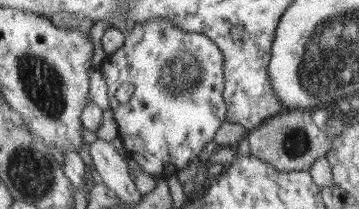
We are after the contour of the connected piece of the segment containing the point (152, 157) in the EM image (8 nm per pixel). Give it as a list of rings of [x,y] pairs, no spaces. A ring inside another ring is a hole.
[[[151,18],[137,26],[129,27],[130,33],[118,52],[106,57],[101,64],[101,74],[108,86],[108,99],[115,121],[119,125],[118,137],[122,140],[127,158],[133,159],[151,176],[165,180],[178,170],[187,167],[207,144],[223,132],[228,104],[224,96],[223,53],[205,34],[181,32],[167,20]],[[121,84],[131,84],[135,90],[129,102],[117,101],[115,92]]]

